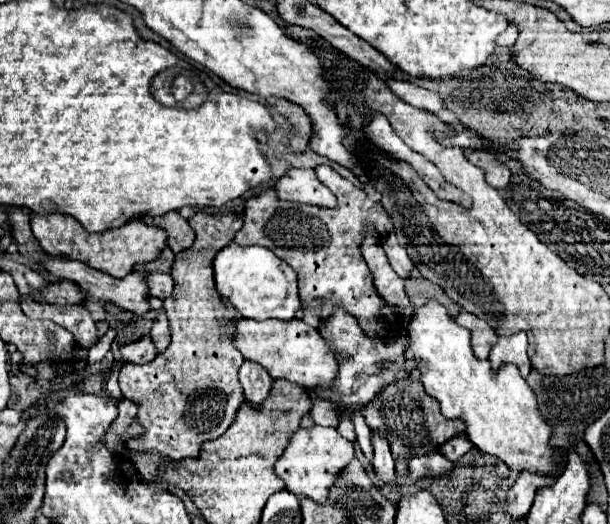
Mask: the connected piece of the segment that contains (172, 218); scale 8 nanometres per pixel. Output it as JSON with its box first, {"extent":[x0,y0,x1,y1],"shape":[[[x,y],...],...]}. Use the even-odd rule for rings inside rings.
{"extent":[140,211,194,253],"shape":[[[168,211],[160,217],[142,215],[140,217],[146,225],[156,225],[168,233],[168,247],[178,253],[182,249],[188,249],[194,243],[194,231],[188,225],[188,221],[178,211]]]}

